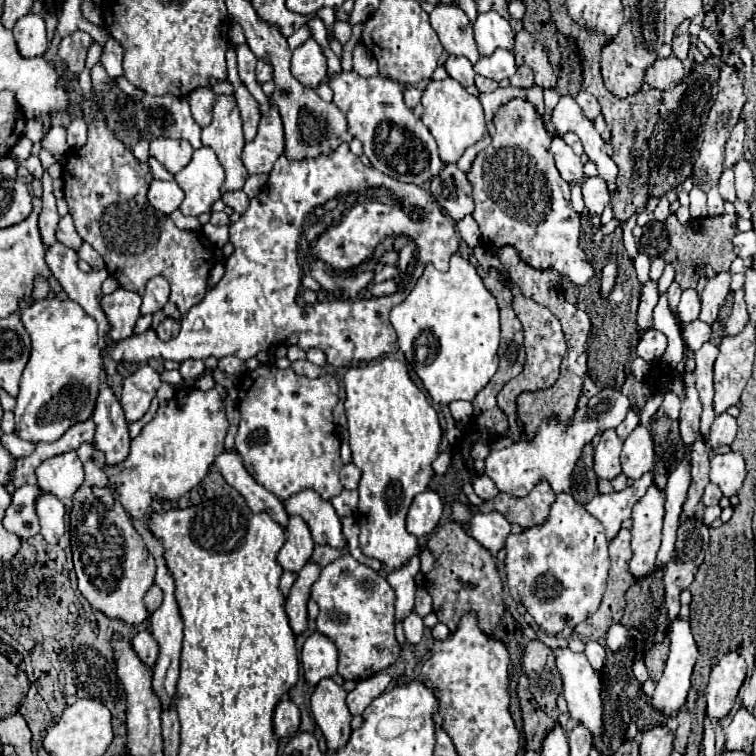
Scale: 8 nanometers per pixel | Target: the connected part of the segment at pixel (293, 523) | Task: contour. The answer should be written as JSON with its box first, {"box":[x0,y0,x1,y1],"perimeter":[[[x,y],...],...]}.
{"box":[277,516,315,572],"perimeter":[[[291,516],[289,528],[287,528],[287,542],[277,554],[277,562],[283,566],[283,570],[299,572],[301,566],[309,562],[313,554],[313,546],[315,544],[313,544],[313,538],[305,520],[301,516]]]}

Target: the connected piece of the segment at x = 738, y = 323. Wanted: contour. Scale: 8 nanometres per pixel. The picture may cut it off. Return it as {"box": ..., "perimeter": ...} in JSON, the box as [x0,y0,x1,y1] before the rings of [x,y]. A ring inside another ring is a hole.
{"box":[725,290,749,334],"perimeter":[[[743,290],[733,292],[733,312],[725,324],[725,332],[727,334],[739,334],[743,330],[743,326],[747,324],[749,316],[747,316],[747,308],[745,308],[745,300],[743,300]]]}

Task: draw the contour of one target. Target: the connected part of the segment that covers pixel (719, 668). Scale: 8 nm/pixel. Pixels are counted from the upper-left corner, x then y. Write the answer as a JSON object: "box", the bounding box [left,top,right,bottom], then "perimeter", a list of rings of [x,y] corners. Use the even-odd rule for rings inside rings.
{"box":[705,652,747,720],"perimeter":[[[737,652],[725,654],[711,668],[711,676],[709,676],[707,692],[705,692],[709,718],[721,720],[731,712],[737,700],[737,692],[745,678],[745,670],[747,670],[745,660]]]}

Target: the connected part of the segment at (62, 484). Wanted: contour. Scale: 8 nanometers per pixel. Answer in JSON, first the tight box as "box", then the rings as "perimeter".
{"box":[35,452,83,502],"perimeter":[[[65,452],[47,458],[35,470],[41,490],[53,492],[59,500],[67,502],[83,482],[83,466],[75,452]]]}

